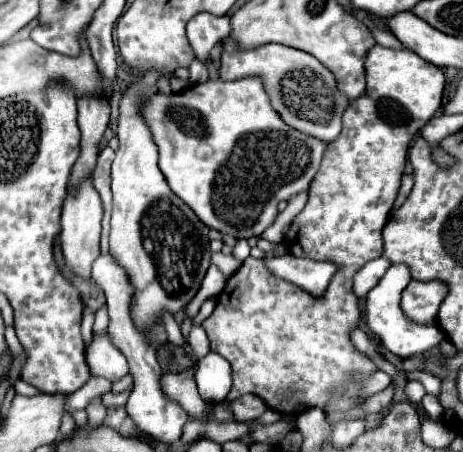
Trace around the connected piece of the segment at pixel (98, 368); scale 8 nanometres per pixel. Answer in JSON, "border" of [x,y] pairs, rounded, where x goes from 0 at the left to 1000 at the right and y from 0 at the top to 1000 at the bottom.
{"border":[[[233,735],[199,743],[199,757],[190,761],[190,774],[186,774],[186,801],[194,810],[199,832],[233,836],[238,845],[251,845],[276,827],[276,796],[238,757]]]}

